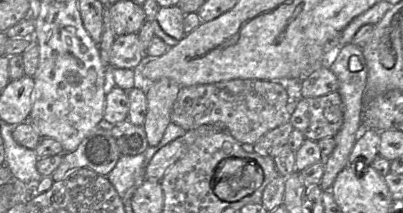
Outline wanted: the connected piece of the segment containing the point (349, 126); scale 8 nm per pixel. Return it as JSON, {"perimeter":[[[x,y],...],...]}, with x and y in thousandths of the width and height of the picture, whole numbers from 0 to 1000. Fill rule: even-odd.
{"perimeter":[[[873,202],[841,216],[816,268],[811,296],[841,385],[836,432],[849,465],[854,563],[846,606],[829,643],[834,662],[831,700],[824,723],[804,751],[806,798],[792,864],[801,892],[824,883],[836,822],[864,775],[868,718],[883,657],[893,638],[898,615],[898,455],[911,380],[911,305],[898,249],[898,225],[891,225]]]}

